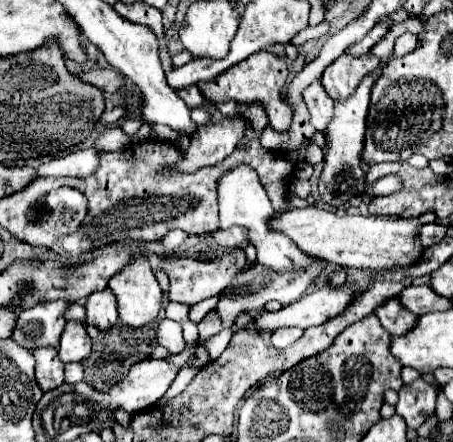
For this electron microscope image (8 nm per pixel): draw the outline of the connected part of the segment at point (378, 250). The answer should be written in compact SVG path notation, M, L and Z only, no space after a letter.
M308 206L276 216L270 224L274 224L274 230L290 236L302 252L322 256L322 260L332 266L390 270L396 266L410 266L420 258L424 248L418 240L418 230L434 220L434 212L426 212L418 218L372 218L350 214L336 216L332 210Z

